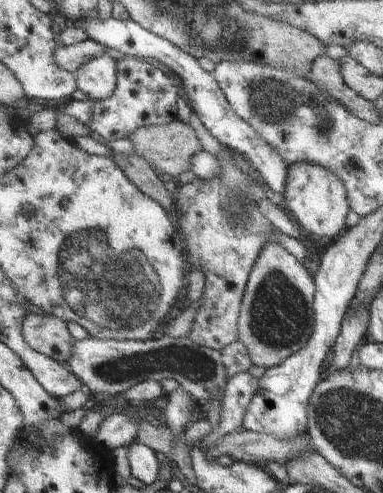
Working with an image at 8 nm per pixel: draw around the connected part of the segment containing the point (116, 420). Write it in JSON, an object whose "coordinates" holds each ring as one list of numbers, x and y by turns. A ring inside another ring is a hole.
{"coordinates":[[116,413,105,418,98,429,98,442,103,448,113,451,135,441,134,435,139,432,136,419,126,413]]}

